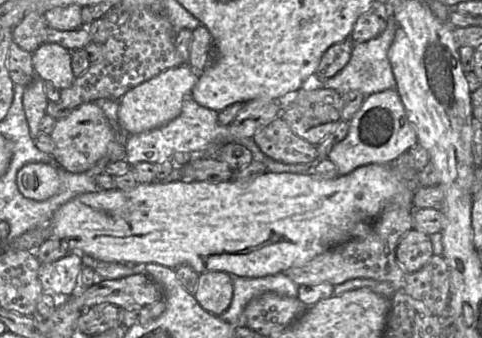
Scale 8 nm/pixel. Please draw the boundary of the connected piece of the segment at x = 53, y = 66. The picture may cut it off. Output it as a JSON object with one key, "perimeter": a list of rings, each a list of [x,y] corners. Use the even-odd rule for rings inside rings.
{"perimeter":[[[43,43],[32,53],[35,75],[52,83],[58,90],[69,88],[75,77],[71,68],[71,51],[56,43]]]}

